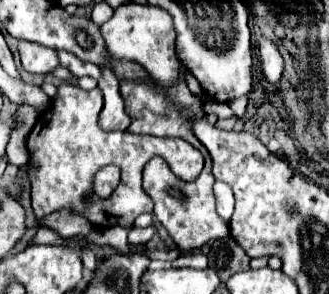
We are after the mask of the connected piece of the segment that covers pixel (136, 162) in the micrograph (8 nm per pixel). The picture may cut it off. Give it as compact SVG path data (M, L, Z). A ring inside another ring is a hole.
M61 84L57 86L57 96L53 98L51 106L31 130L27 148L31 152L31 162L35 164L35 174L31 178L31 200L37 218L61 210L63 206L71 206L85 212L95 226L131 226L139 216L139 208L127 210L127 204L143 204L143 212L153 210L153 202L141 186L143 166L153 156L165 158L171 171L185 182L194 181L203 170L201 152L183 138L153 138L131 132L101 130L97 124L101 108L103 94L99 88L85 92L75 84ZM105 164L115 164L121 168L121 184L115 188L113 196L101 200L91 192L91 180L95 168Z

